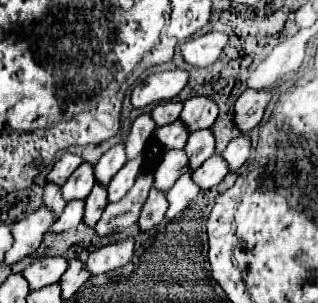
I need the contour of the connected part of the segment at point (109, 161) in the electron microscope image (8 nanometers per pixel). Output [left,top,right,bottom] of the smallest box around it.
[94,145,126,185]

